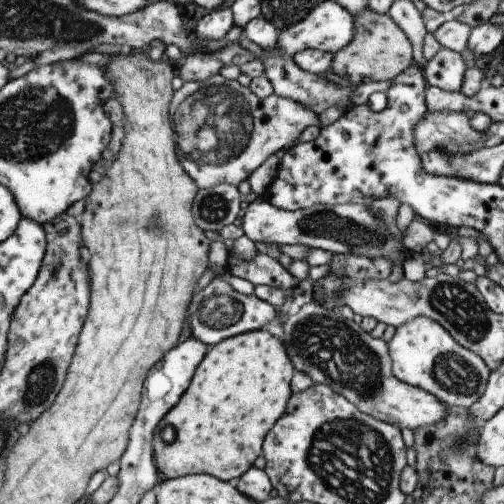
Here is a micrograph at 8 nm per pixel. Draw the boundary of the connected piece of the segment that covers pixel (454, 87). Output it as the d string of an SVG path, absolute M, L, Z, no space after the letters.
M440 49L422 68L424 82L444 91L459 92L464 72L464 61L459 53Z

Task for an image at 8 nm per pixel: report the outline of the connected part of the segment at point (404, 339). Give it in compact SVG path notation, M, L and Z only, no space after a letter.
M415 317L395 329L387 343L392 375L405 384L433 395L446 407L469 408L482 394L490 371L470 350L463 348L434 320Z

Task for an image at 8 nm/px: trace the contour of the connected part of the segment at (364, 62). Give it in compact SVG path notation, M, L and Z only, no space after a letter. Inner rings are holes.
M365 7L361 12L355 13L352 19L353 39L334 52L330 60L329 69L336 74L336 79L347 80L354 85L392 80L412 63L410 40L388 14L380 15Z

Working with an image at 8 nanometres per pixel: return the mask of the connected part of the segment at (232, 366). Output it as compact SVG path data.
M265 330L215 343L203 355L177 404L154 428L152 455L160 478L211 475L233 482L241 476L262 454L264 436L284 413L294 371L281 341Z

